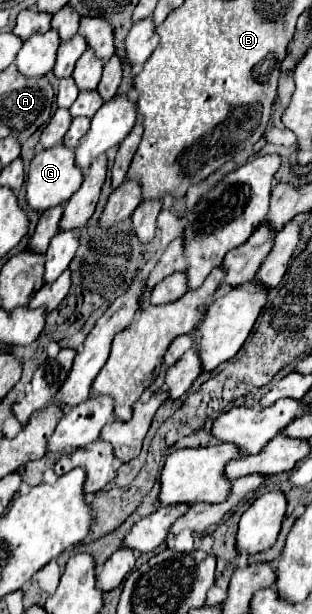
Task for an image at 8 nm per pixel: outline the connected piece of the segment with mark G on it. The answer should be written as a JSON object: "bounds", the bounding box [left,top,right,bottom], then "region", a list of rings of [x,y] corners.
{"bounds":[26,144,84,212],"region":[[[62,144],[48,148],[48,150],[42,150],[30,162],[28,184],[26,184],[26,202],[36,212],[42,212],[42,210],[48,210],[54,206],[62,206],[80,188],[82,180],[84,180],[84,176],[80,174],[80,170],[74,164],[74,152],[72,150],[64,148]]]}

